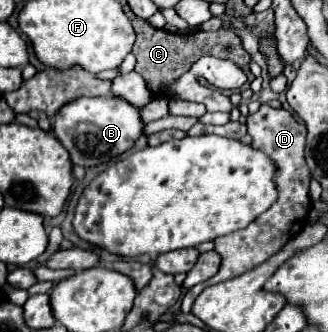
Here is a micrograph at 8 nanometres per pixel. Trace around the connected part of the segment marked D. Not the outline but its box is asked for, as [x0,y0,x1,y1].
[181,104,311,314]

